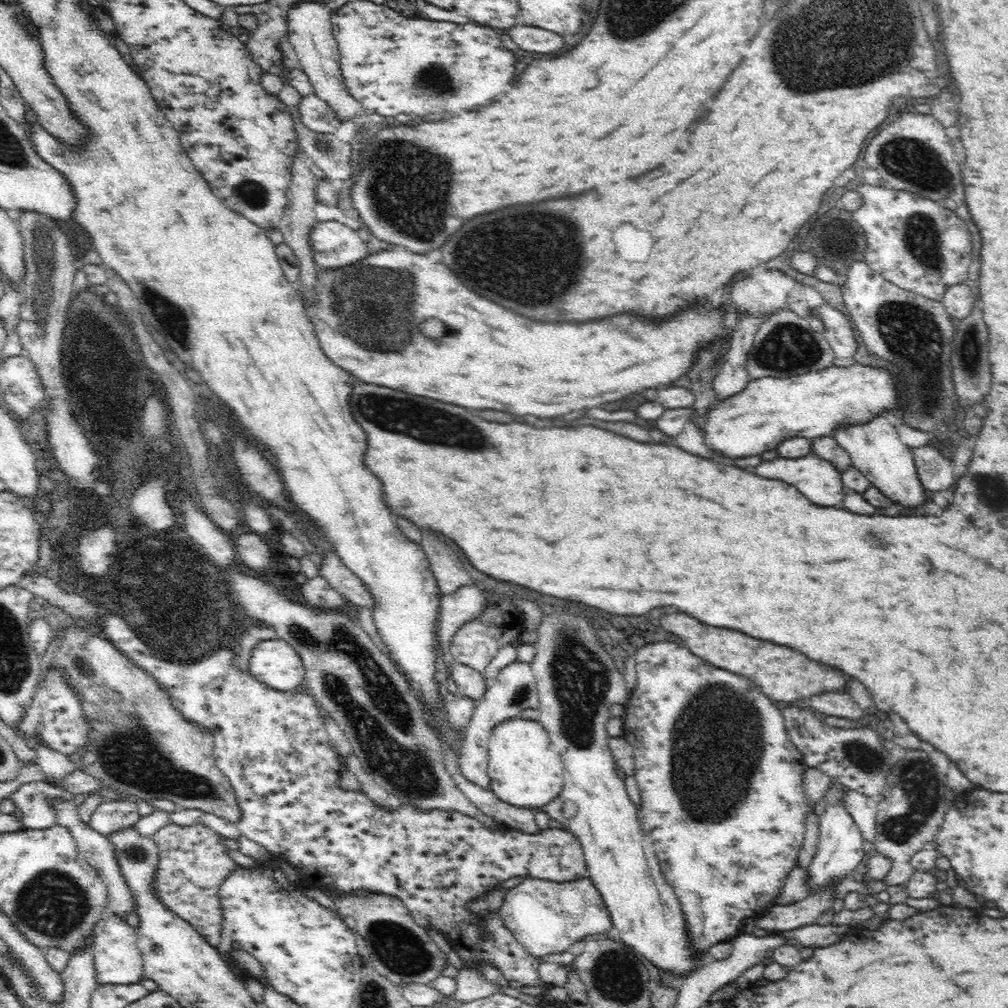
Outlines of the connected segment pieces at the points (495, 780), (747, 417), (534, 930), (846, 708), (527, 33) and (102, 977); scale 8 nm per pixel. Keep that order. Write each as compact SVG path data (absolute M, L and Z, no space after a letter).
M508 719L498 723L489 738L488 776L491 790L499 800L522 809L550 804L563 786L563 762L560 750L550 741L540 721Z
M854 362L850 366L846 367L830 367L820 372L808 372L808 374L800 374L798 376L792 376L792 378L760 378L760 380L752 380L750 384L743 390L742 393L734 395L734 398L726 399L726 402L720 402L720 406L716 410L710 410L708 414L708 420L704 424L704 439L706 439L706 445L716 452L720 452L724 456L730 458L746 458L746 456L758 455L763 452L777 449L784 440L790 438L806 438L812 440L816 438L826 438L826 436L832 436L834 427L838 425L845 425L846 423L861 423L867 421L870 417L878 415L878 417L885 416L886 412L890 412L888 408L898 408L896 406L890 406L890 402L894 402L894 390L890 390L890 378L886 378L886 370L878 369L877 366L863 365L862 363Z
M524 878L516 888L510 888L506 902L500 908L500 918L515 940L536 958L566 952L572 944L585 936L610 931L612 918L591 880L549 882L538 878Z
M822 693L811 696L805 702L822 714L840 719L858 720L865 714L849 693Z
M515 25L504 32L522 50L538 52L538 54L552 54L564 46L564 37L560 34L543 30L534 26Z
M109 914L95 931L91 951L100 985L132 986L140 984L140 980L144 978L143 958L137 945L136 930L120 916Z

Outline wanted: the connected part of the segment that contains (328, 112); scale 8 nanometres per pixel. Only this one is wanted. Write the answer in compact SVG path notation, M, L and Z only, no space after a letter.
M316 94L301 97L299 112L302 123L316 133L335 133L341 124L334 109Z

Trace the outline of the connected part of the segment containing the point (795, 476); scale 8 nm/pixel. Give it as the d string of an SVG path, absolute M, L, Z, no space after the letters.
M814 454L792 460L786 457L776 458L762 462L753 470L756 470L756 474L762 474L762 478L778 478L778 480L784 480L784 482L796 486L808 500L816 503L817 506L841 508L843 505L847 489L842 482L841 471L836 470L832 463Z

